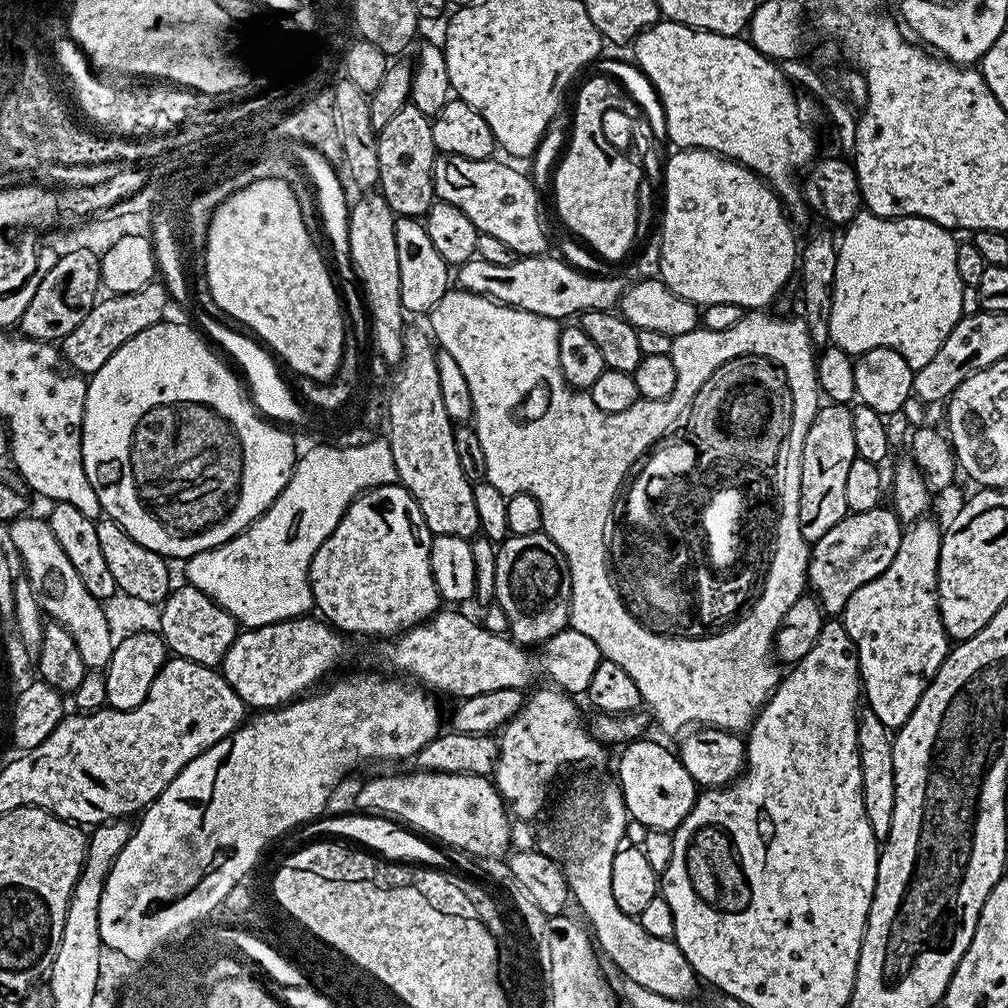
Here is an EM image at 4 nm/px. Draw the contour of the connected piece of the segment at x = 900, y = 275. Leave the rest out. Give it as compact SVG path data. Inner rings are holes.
M867 210L860 211L843 229L843 232L844 237L839 237L836 249L838 270L834 274L834 294L832 295L832 305L830 306L829 341L853 358L875 348L889 348L890 350L898 350L898 354L902 354L902 358L906 358L906 362L913 370L926 366L926 362L930 362L930 358L934 358L934 354L938 354L939 348L942 347L942 342L946 342L946 334L950 334L950 330L954 330L954 326L960 321L960 317L964 315L962 312L962 292L965 284L958 278L957 237L952 237L955 235L949 229L938 226L921 216L889 218L887 216L875 216Z

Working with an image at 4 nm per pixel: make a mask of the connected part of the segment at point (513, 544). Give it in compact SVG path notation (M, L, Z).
M544 531L521 536L509 535L496 549L495 603L502 606L508 619L511 639L521 646L543 645L545 640L569 627L572 583L562 550Z

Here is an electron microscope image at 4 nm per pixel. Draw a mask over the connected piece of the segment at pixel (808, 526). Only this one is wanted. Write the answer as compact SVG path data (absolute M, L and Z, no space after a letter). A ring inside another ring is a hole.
M825 403L810 426L810 434L806 434L806 446L802 446L802 494L798 506L798 526L804 540L815 542L826 534L826 530L830 530L830 526L838 526L838 522L848 515L846 477L850 462L856 458L851 407Z

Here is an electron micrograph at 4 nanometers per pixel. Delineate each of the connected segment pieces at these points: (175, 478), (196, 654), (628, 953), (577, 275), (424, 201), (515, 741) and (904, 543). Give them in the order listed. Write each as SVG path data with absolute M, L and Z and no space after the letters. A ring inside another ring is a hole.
M161 322L150 326L146 330L142 330L142 334L134 334L134 338L130 338L130 342L126 342L126 346L122 346L110 358L110 362L106 362L106 366L102 366L102 370L91 373L88 380L88 393L86 394L86 406L84 407L84 429L82 430L82 458L84 459L84 469L86 470L86 478L90 478L90 486L94 486L94 494L98 494L98 502L100 503L103 515L109 520L114 520L122 526L122 530L126 530L126 534L130 534L130 538L134 538L134 542L138 542L142 546L146 546L146 550L154 550L159 556L165 558L173 558L177 556L180 562L187 561L189 556L205 552L211 548L222 546L226 542L230 542L242 530L246 530L253 524L271 506L278 498L278 494L282 494L282 490L292 480L292 472L296 468L298 459L298 451L296 452L296 444L292 441L292 436L283 427L277 426L272 420L265 418L257 411L256 405L250 399L249 393L246 391L245 385L242 383L241 377L231 372L218 357L212 353L213 345L199 331L195 332L192 328L187 328L184 324L168 324L169 322Z
M187 582L181 585L181 588L180 585L173 587L159 609L161 612L158 631L163 636L169 653L186 658L190 662L198 662L207 668L223 665L226 650L230 650L238 634L236 620L226 610L222 610L218 602L202 594L202 590Z
M611 783L584 784L574 789L561 802L552 821L541 830L539 851L560 863L571 899L580 903L585 916L583 919L599 951L612 959L613 966L625 976L625 981L654 990L654 994L662 994L662 998L687 1000L695 997L698 977L690 962L686 962L686 954L682 954L675 939L648 934L637 917L618 910L618 902L614 902L610 873L614 870L616 851L625 843L624 831L630 825L630 817L619 783Z
M552 255L522 256L506 266L494 266L494 262L473 258L455 269L454 280L463 291L561 322L567 321L567 316L579 317L582 312L610 312L619 305L625 281L616 276L587 276Z
M410 102L386 122L378 130L376 137L378 146L378 185L379 195L391 206L397 217L410 216L413 218L427 217L437 199L434 186L434 162L438 155L434 146L432 121L422 110L418 110Z
M543 686L544 688L540 688L536 693L533 694L532 697L527 697L526 703L520 709L520 715L515 716L514 719L511 720L509 724L505 724L502 731L498 736L498 743L500 746L500 757L498 758L498 762L496 763L496 771L494 773L494 783L500 792L500 797L503 798L504 803L508 805L508 811L511 813L513 817L516 816L520 820L532 820L536 815L539 814L540 811L543 810L544 807L548 804L548 795L552 792L552 783L556 780L556 775L559 774L563 768L568 768L571 764L592 764L595 760L600 760L604 756L604 752L606 752L605 745L599 744L598 741L593 738L588 732L588 725L586 723L585 717L580 717L580 708L575 704L573 697L569 695L569 693L562 692L557 690L552 686Z
M927 520L913 523L909 527L912 529L909 532L907 529L901 535L894 562L890 562L890 566L886 566L886 570L878 574L878 578L866 582L866 586L858 586L858 590L850 594L850 602L846 602L842 613L842 622L854 642L856 658L860 662L860 682L867 711L878 714L878 722L882 722L889 730L902 727L906 718L914 714L918 698L922 698L926 686L932 681L934 674L938 674L938 666L942 666L950 651L950 638L942 626L936 596L942 528L934 521Z

